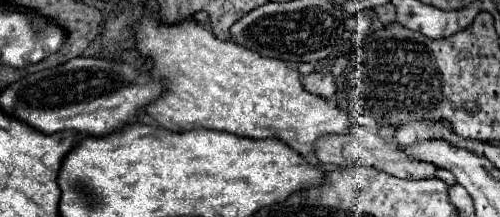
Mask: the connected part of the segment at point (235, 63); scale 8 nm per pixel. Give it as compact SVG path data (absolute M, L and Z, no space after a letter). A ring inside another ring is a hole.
M149 19L141 21L137 33L137 49L143 55L155 59L153 75L165 83L165 95L155 103L145 107L145 111L157 119L157 123L169 131L189 131L189 129L213 129L227 131L239 137L251 139L279 139L299 155L307 157L315 151L315 141L325 135L345 135L351 131L353 121L337 105L331 105L327 99L313 95L303 89L299 71L289 67L279 59L267 59L245 47L239 47L233 41L219 41L211 31L197 25L193 19L187 19L179 25L163 25L153 23Z

